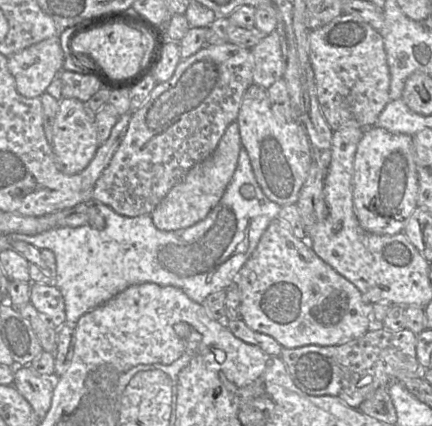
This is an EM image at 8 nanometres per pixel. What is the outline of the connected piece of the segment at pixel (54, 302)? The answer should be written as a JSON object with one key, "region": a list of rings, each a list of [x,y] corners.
{"region":[[[32,283],[30,285],[30,304],[41,314],[48,316],[54,328],[59,329],[65,324],[65,302],[57,287]]]}

